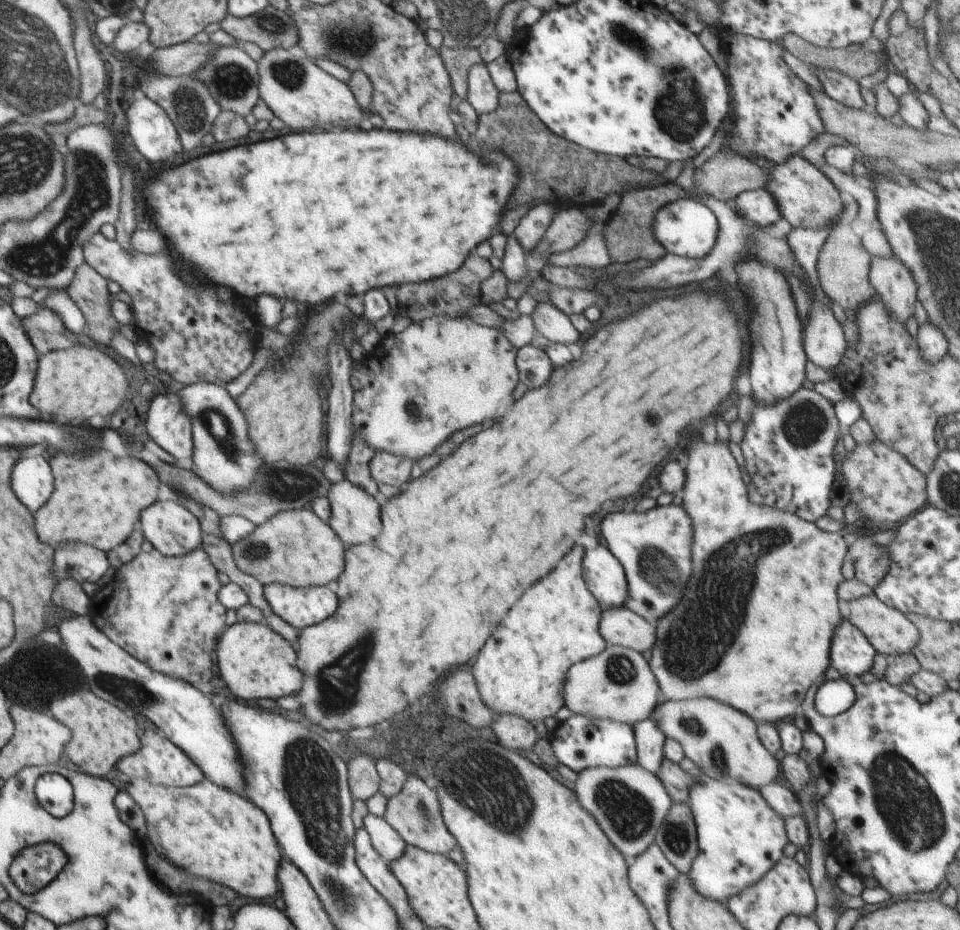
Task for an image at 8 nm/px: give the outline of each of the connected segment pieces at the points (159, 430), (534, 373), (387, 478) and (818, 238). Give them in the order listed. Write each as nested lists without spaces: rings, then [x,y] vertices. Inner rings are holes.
[[[177,394],[156,395],[150,402],[146,428],[152,440],[177,458],[190,458],[193,453],[191,418],[178,401]]]
[[[532,345],[517,350],[516,364],[519,381],[526,384],[530,390],[546,384],[552,374],[553,364],[546,351]]]
[[[378,451],[369,462],[369,469],[378,485],[400,486],[410,478],[412,464],[410,457],[400,458],[394,453]]]
[[[796,227],[788,234],[788,244],[790,244],[796,260],[804,266],[806,274],[810,276],[810,282],[814,284],[820,302],[831,308],[832,300],[825,295],[823,288],[818,284],[818,276],[816,276],[816,260],[818,260],[820,248],[824,246],[830,230],[830,227],[825,227],[822,229],[822,232],[820,232],[820,229],[814,230]]]

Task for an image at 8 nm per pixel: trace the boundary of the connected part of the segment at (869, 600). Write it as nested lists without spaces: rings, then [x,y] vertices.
[[[875,594],[849,601],[847,621],[862,632],[877,653],[885,654],[887,657],[912,652],[919,639],[919,630],[910,622],[910,619],[898,609],[878,600]]]

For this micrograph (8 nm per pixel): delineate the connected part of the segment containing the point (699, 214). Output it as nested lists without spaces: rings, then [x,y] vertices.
[[[688,196],[665,204],[654,215],[652,232],[654,238],[666,248],[666,252],[674,252],[678,256],[688,258],[704,258],[718,238],[718,222],[716,215],[700,201]]]

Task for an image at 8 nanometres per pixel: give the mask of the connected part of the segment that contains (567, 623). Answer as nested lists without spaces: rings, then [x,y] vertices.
[[[574,546],[570,554],[558,562],[556,570],[550,572],[550,576],[528,588],[482,648],[474,664],[474,678],[484,704],[494,708],[498,716],[515,714],[533,724],[554,716],[565,705],[564,685],[569,668],[595,657],[605,649],[606,642],[599,633],[602,610],[600,603],[585,585],[583,570],[580,570],[582,556],[584,548]]]

